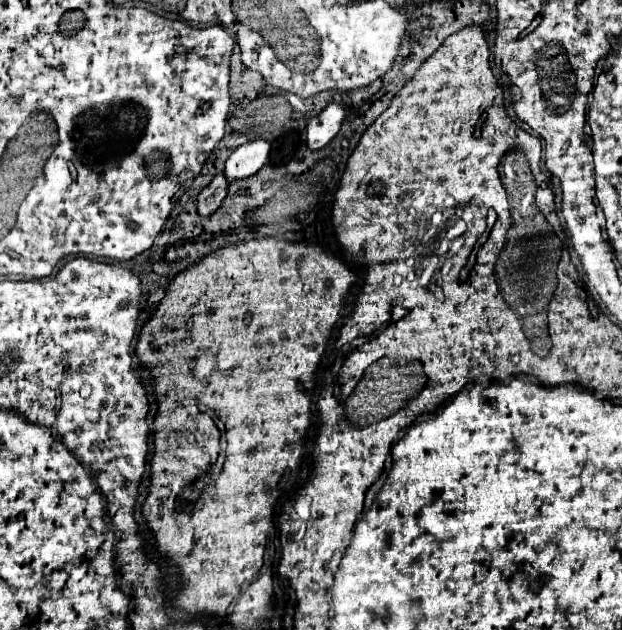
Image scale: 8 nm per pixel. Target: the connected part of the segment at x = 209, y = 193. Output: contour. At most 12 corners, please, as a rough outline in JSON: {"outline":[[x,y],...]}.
{"outline":[[224,175],[198,195],[198,213],[210,217],[224,201],[228,179]]}

